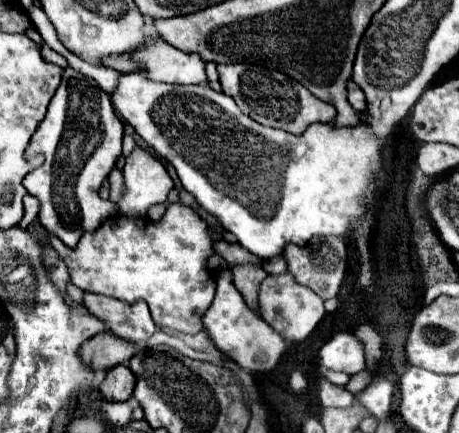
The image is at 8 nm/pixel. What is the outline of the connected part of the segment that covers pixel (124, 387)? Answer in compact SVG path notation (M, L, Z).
M118 365L108 369L106 379L100 385L100 391L108 401L126 401L134 391L134 383L134 373L126 365Z

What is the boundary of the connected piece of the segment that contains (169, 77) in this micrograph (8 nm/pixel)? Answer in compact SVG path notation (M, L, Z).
M160 35L148 39L144 47L128 53L128 59L152 81L160 83L206 83L206 63L198 53L184 53L166 43Z

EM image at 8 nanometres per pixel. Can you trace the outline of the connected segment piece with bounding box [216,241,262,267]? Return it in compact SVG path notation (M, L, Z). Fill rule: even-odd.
M216 241L216 251L226 259L226 263L230 267L240 265L240 263L256 263L262 265L262 259L256 255L250 255L250 251L246 251L242 245L238 243L228 243L228 241Z

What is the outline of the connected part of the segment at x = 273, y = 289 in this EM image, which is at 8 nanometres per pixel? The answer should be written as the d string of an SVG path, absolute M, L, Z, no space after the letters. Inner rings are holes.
M290 273L268 275L262 281L258 301L260 301L260 313L266 319L266 323L272 325L286 341L290 339L292 343L304 341L314 331L314 327L320 323L320 319L326 315L324 301L312 289L298 285Z

